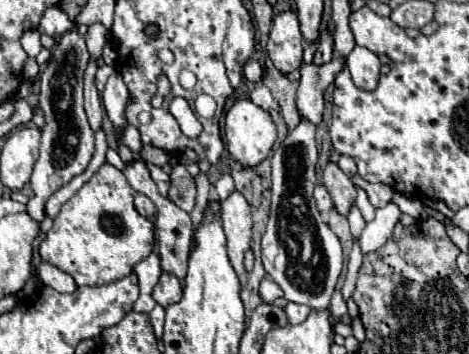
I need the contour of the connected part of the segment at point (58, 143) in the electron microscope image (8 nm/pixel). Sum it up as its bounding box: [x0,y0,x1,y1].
[27,30,93,222]

